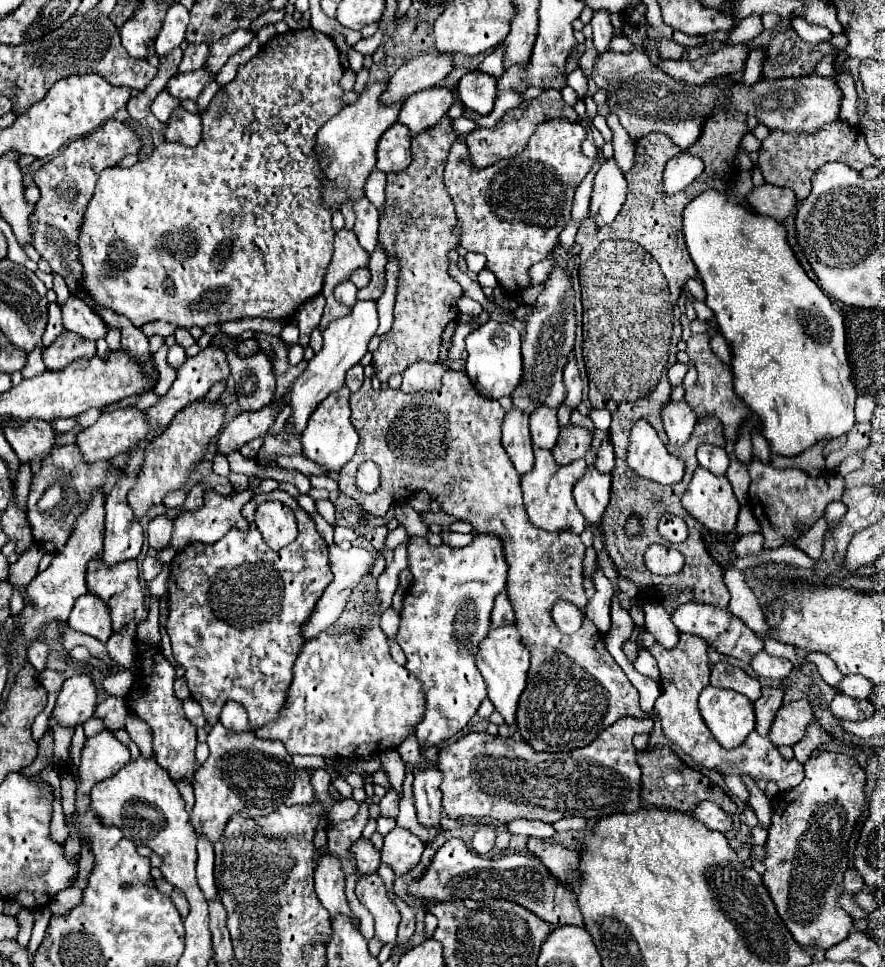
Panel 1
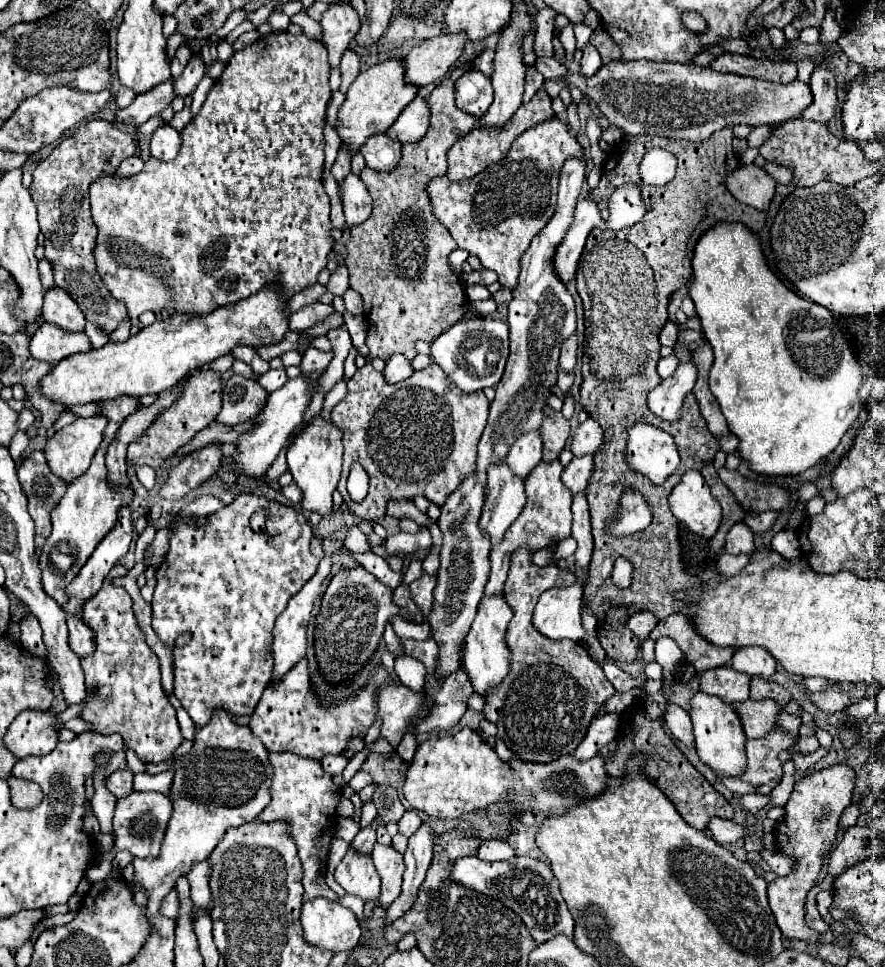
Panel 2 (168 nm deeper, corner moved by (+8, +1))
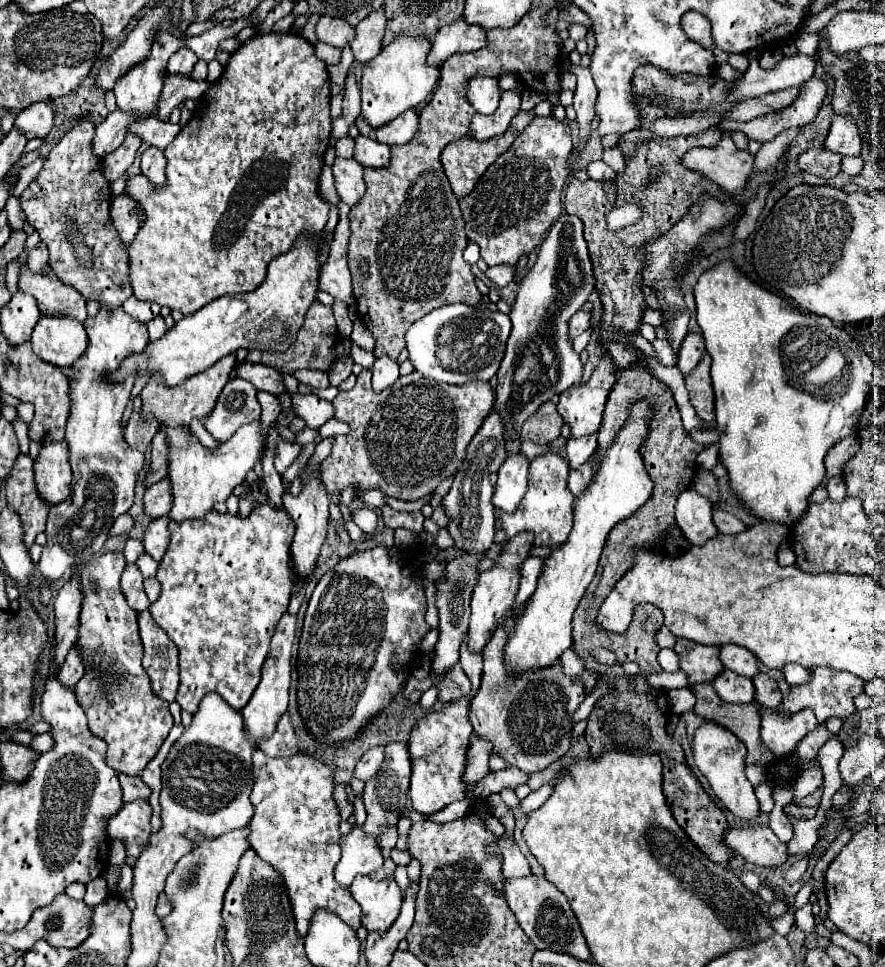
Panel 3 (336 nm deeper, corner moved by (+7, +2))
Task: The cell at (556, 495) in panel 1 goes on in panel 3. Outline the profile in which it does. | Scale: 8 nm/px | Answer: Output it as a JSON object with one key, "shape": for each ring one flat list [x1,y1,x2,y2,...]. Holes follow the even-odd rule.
{"shape":[[546,452,530,462,530,478,528,478,528,492,522,498,520,506,514,514,506,516,502,514,502,528,506,530,508,538,514,538,518,532,530,530,534,532,534,546,558,546,566,542,570,530,572,530,572,506,574,506,574,494,568,488,568,462,556,454]]}

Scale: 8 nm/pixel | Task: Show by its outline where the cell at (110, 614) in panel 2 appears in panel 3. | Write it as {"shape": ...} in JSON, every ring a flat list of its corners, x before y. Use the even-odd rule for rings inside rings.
{"shape":[[106,552,106,554,90,558,90,562,82,562,82,566,74,566,74,570,70,570,68,574,68,578,84,578,84,584,82,584,84,598,82,598,80,618,78,618,80,626,78,626,76,646,78,646,78,652,82,654,86,672,82,680,76,684,74,692,76,692,78,704,82,706,88,718,90,732,108,744,106,764,114,768,116,772,136,776,156,756,158,748,166,740,174,722,172,722,168,704,152,692,150,678,142,666,142,640,138,634,136,612,128,606,120,590,120,574,124,566,126,566,126,560,122,552]]}

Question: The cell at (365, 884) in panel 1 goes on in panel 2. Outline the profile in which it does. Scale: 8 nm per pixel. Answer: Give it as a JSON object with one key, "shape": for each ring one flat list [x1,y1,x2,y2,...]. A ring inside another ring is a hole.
{"shape":[[353,849,347,851,343,861,335,869,335,881,355,897,361,897,365,903,377,903,377,895,381,895,381,879,375,871,375,865,369,855,361,855]]}

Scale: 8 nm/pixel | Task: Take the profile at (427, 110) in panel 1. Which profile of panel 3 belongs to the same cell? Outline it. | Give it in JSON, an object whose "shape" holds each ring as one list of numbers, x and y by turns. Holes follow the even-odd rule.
{"shape":[[406,110,386,126,380,126,374,130,374,138,378,142,384,142,388,146,400,146,410,142,410,138,418,130,418,114,414,110]]}

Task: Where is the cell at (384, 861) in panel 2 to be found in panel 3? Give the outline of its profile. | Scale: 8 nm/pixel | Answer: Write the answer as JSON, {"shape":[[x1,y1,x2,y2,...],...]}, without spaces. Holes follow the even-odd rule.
{"shape":[[356,878,350,892,362,908,362,926,368,932,384,934,400,914,402,896,394,880,374,882,370,878]]}

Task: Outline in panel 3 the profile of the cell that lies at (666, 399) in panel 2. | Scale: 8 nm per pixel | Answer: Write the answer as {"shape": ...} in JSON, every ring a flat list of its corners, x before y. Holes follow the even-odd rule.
{"shape":[[690,332,688,338,680,346,680,354,678,354,678,368,680,368,680,372,686,376,700,362,700,358,702,358,704,352,706,350,704,350,704,338,702,338,702,334]]}

